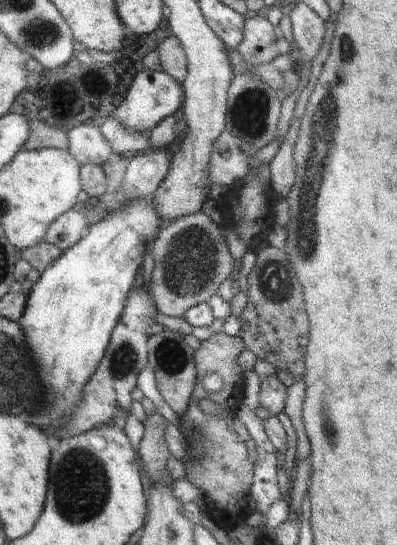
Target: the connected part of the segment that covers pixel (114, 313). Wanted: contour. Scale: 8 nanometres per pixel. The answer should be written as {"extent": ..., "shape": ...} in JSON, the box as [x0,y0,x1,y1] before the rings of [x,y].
{"extent":[18,198,160,430],"shape":[[[151,198],[133,202],[104,220],[90,224],[88,232],[75,245],[63,251],[40,272],[38,280],[28,292],[27,305],[18,324],[36,360],[38,374],[46,390],[46,406],[30,414],[26,422],[32,422],[44,430],[56,429],[65,424],[68,412],[74,410],[83,395],[85,384],[106,354],[112,331],[122,316],[129,292],[136,283],[136,272],[142,268],[147,242],[149,238],[156,238],[160,224],[160,218],[151,205]]]}

